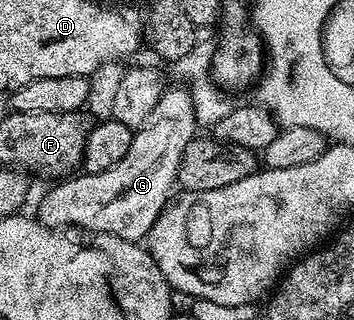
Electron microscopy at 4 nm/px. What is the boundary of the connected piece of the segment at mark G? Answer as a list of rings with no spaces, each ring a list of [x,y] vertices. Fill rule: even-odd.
[[[185,87],[177,88],[167,88],[163,92],[160,103],[156,103],[156,107],[152,109],[149,121],[135,132],[132,147],[128,147],[128,155],[124,155],[124,159],[120,159],[116,167],[108,167],[108,171],[99,173],[83,172],[82,177],[74,175],[69,179],[59,180],[55,184],[58,185],[55,189],[50,189],[43,195],[42,202],[38,205],[38,213],[36,212],[37,220],[44,225],[73,227],[84,229],[87,233],[107,233],[120,239],[145,242],[150,236],[152,223],[156,223],[156,219],[162,214],[175,192],[180,155],[184,155],[184,147],[188,147],[188,143],[194,140],[196,130],[199,128],[192,107],[190,90]]]

